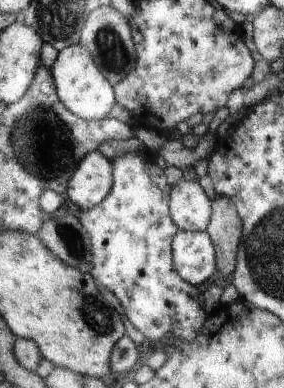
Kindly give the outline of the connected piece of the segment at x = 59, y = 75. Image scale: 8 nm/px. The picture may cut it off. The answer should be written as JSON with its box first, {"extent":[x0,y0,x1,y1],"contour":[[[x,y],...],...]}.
{"extent":[51,44,115,121],"contour":[[[78,44],[68,46],[63,52],[59,52],[59,56],[51,69],[63,104],[75,116],[87,121],[97,121],[105,119],[105,116],[109,114],[109,110],[115,106],[113,88],[95,66],[95,62],[93,62],[91,54],[87,52],[87,48],[83,48]]]}

